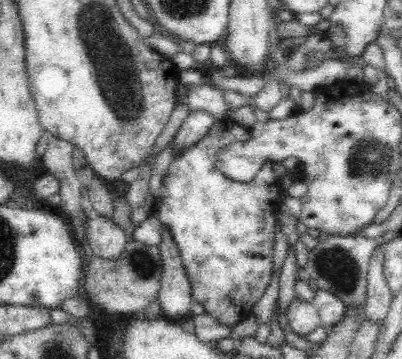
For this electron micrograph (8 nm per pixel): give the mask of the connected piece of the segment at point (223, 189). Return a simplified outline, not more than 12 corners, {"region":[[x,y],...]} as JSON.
{"region":[[216,120],[174,157],[157,219],[193,301],[231,327],[270,285],[283,198],[271,161],[215,163],[251,136]]}

